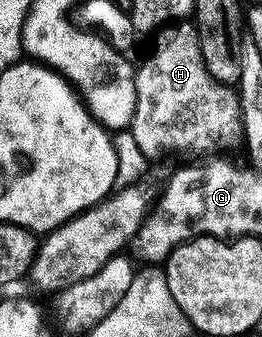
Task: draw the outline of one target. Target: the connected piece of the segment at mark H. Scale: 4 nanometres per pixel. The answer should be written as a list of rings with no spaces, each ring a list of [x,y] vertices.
[[[178,22],[178,23],[175,23],[173,25],[173,27],[171,27],[169,29],[169,31],[170,30],[171,30],[171,32],[168,33],[167,36],[164,37],[163,40],[159,42],[158,49],[156,49],[155,52],[154,52],[154,57],[152,57],[151,60],[148,61],[147,64],[143,66],[143,68],[139,67],[137,69],[138,102],[137,102],[137,110],[135,112],[135,120],[134,120],[133,125],[132,125],[132,133],[134,132],[134,136],[132,136],[133,143],[137,144],[140,151],[142,151],[142,153],[145,154],[147,156],[147,158],[154,158],[154,156],[186,156],[186,155],[189,154],[189,152],[191,152],[191,154],[194,155],[194,156],[204,156],[204,157],[200,157],[200,158],[206,158],[206,157],[209,157],[211,154],[214,154],[214,153],[209,154],[209,152],[214,152],[214,151],[217,150],[217,148],[219,148],[219,150],[222,151],[222,152],[219,152],[219,153],[226,154],[226,151],[228,151],[229,148],[236,147],[238,143],[239,143],[239,145],[241,145],[243,143],[243,140],[244,140],[244,127],[242,125],[242,106],[241,106],[241,103],[240,103],[239,93],[237,91],[235,91],[235,89],[233,87],[231,87],[231,85],[222,84],[221,81],[217,80],[217,78],[215,78],[214,75],[211,74],[209,69],[206,68],[206,62],[205,62],[205,59],[202,56],[202,46],[201,46],[200,42],[198,41],[198,30],[197,30],[197,27],[195,27],[195,25],[193,23]]]

